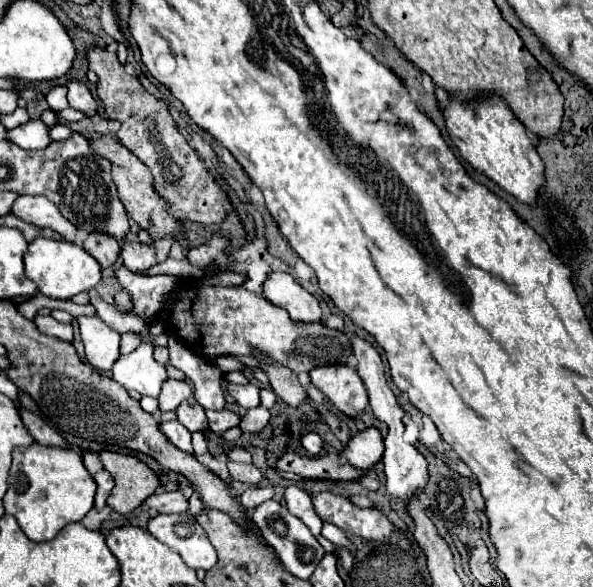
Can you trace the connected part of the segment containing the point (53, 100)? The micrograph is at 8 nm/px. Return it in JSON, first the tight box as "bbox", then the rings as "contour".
{"bbox":[45,86,69,110],"contour":[[[55,86],[55,88],[45,96],[45,98],[47,98],[47,104],[49,104],[53,110],[63,110],[63,108],[67,108],[69,104],[67,104],[65,94],[67,94],[67,88],[65,88],[65,86]]]}

